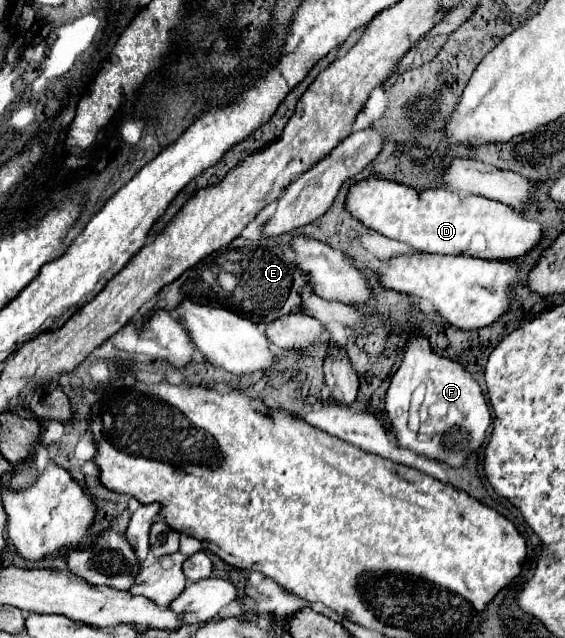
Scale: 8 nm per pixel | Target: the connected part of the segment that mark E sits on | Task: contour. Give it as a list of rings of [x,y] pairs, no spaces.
[[[238,237],[228,243],[228,247],[220,247],[182,273],[174,283],[166,285],[162,289],[164,299],[158,301],[156,307],[164,307],[174,313],[182,299],[192,299],[196,303],[232,309],[256,325],[266,325],[280,315],[300,313],[300,289],[304,287],[308,287],[308,283],[290,253],[280,247],[266,247],[260,241],[246,241]]]

